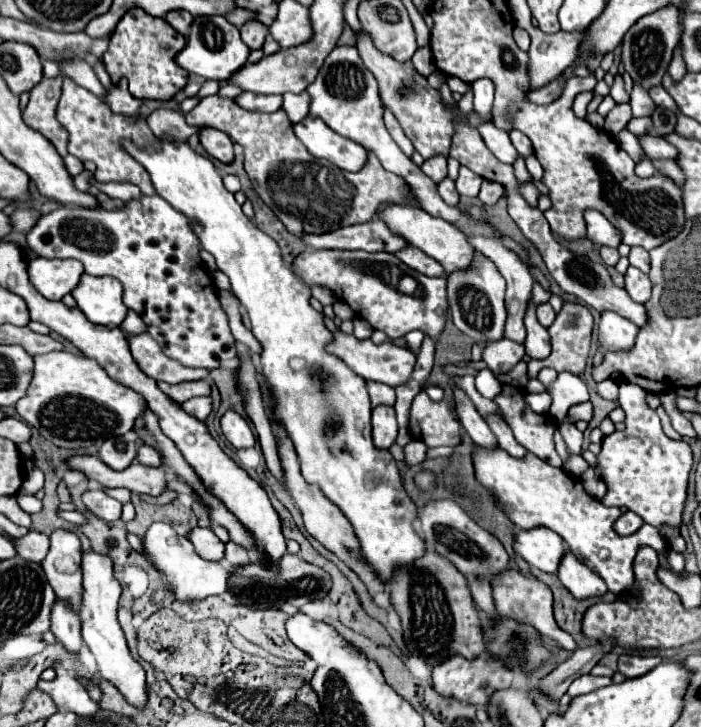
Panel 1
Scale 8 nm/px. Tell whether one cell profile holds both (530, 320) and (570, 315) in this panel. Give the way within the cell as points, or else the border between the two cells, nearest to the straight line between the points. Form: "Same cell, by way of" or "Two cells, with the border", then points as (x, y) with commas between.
Two cells, with the border (532, 359), (539, 361), (544, 360), (545, 358), (548, 358), (550, 356), (552, 348), (548, 329)

